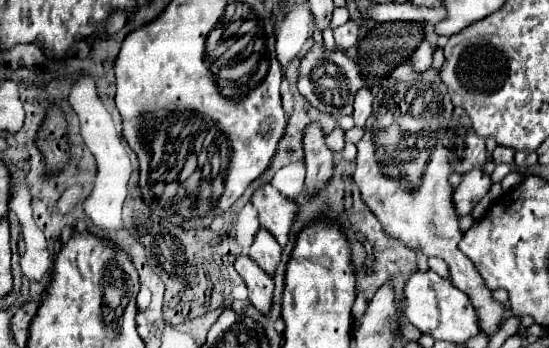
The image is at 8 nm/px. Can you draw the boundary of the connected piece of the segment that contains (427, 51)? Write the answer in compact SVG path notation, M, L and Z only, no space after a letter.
M424 40L424 42L418 46L418 50L412 54L410 64L412 64L412 68L414 68L416 72L424 72L424 70L430 68L430 64L432 64L432 46L430 46L426 40Z

